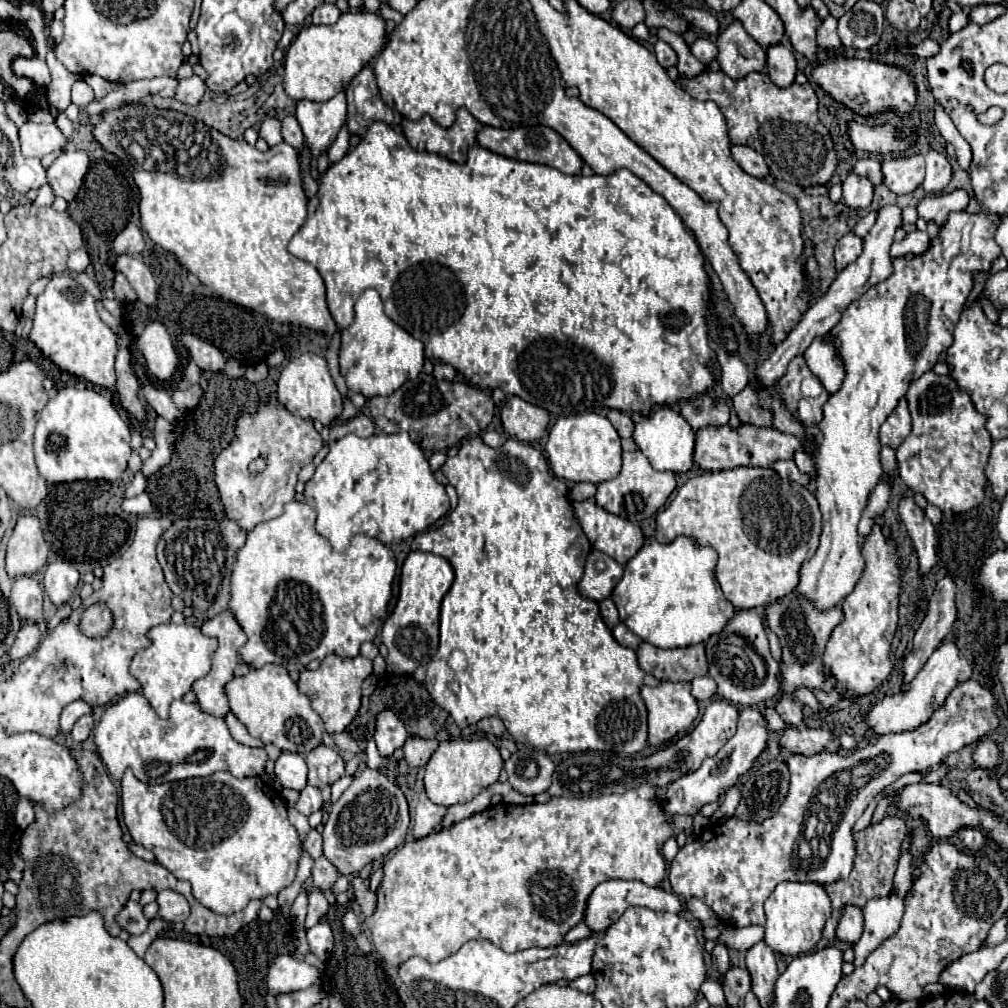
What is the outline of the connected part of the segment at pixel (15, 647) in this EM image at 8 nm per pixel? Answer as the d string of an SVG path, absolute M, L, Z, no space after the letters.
M20 625L20 631L14 637L14 643L10 645L10 657L12 663L16 663L18 659L30 655L40 643L40 629L38 625Z

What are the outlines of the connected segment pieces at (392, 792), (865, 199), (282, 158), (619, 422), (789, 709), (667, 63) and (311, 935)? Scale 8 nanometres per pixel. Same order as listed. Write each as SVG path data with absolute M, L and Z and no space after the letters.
M366 767L330 809L330 817L324 825L324 857L342 875L360 873L364 865L382 859L400 847L406 839L408 827L410 817L404 791L382 771Z
M850 173L848 179L842 183L844 189L844 203L852 209L864 209L870 207L874 197L874 185L860 175Z
M126 103L126 107L118 107L118 111L106 111L106 115L102 115L100 123L94 125L92 129L94 139L112 155L116 155L132 173L134 183L140 191L140 225L142 231L158 245L162 245L162 249L170 251L176 255L176 259L192 273L196 275L204 285L208 285L210 289L214 289L222 299L232 301L236 305L254 309L262 315L266 315L272 321L278 323L296 323L296 325L304 325L308 329L314 331L326 331L328 335L332 335L336 331L336 323L328 311L326 305L326 291L324 291L324 281L318 273L318 269L294 255L288 253L288 243L290 239L300 231L300 227L306 223L306 195L302 189L302 181L300 181L300 153L290 147L288 143L278 143L274 147L270 147L266 153L258 151L256 147L248 145L246 141L238 141L238 139L230 139L226 135L222 135L220 131L208 127L208 125L198 125L198 121L186 113L178 113L174 109L158 109L158 107L146 107L142 103Z
M612 409L612 411L608 411L606 417L608 417L610 423L616 427L616 431L618 431L620 437L632 437L632 433L634 433L634 419L632 419L630 415Z
M782 695L778 701L776 701L776 711L782 715L782 719L786 721L786 725L800 725L804 715L802 715L802 709L800 705L790 697L790 695Z
M658 41L658 43L654 45L654 51L656 51L656 57L658 57L658 63L660 63L664 69L668 69L668 67L672 67L672 65L678 63L678 57L676 57L674 49L672 49L668 43Z
M320 921L318 925L314 925L306 931L306 937L308 937L310 951L322 961L328 959L328 955L332 953L332 929L330 929L330 925Z

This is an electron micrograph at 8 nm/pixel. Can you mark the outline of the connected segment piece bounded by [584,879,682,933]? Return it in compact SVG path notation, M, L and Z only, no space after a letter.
M612 879L612 881L600 883L592 891L592 895L588 899L584 923L588 923L594 933L600 933L606 927L610 927L628 907L636 907L636 905L642 905L642 907L648 907L648 909L654 909L654 911L668 911L668 913L680 913L682 911L682 903L680 903L680 899L674 893L668 893L668 891L664 891L660 887L648 887L642 881Z

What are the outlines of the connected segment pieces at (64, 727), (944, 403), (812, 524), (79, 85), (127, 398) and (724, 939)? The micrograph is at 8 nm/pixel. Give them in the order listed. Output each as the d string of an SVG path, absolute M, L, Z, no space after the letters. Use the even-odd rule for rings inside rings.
M82 699L70 703L70 705L62 711L62 717L60 717L60 731L62 731L62 733L68 733L78 717L82 717L82 715L86 715L86 713L92 713L92 711L94 711L94 705L86 703L86 701L82 701Z
M934 371L924 373L920 379L910 383L906 393L912 413L912 433L896 449L898 475L914 491L922 493L928 505L938 507L942 513L966 513L978 507L986 497L986 463L992 447L990 433L986 431L986 415L978 413L970 395L958 387L950 375L936 375Z
M736 467L726 471L706 471L678 487L670 505L656 515L656 539L660 543L672 543L678 535L692 537L700 547L716 549L716 577L726 599L736 609L766 607L794 591L802 563L808 561L818 549L818 501L808 487L782 479L774 469Z
M78 79L78 81L72 85L72 103L78 105L78 107L84 107L84 105L88 105L92 99L94 99L92 87L90 87L84 79Z
M120 349L118 357L116 357L116 375L118 375L118 383L116 383L116 391L120 395L120 403L122 407L136 417L138 421L146 423L146 409L144 403L138 399L138 379L136 373L130 365L130 351L128 349Z
M725 926L720 933L720 936L715 941L706 941L705 950L709 954L718 944L724 944L738 951L746 951L753 945L763 940L764 928L735 928Z

